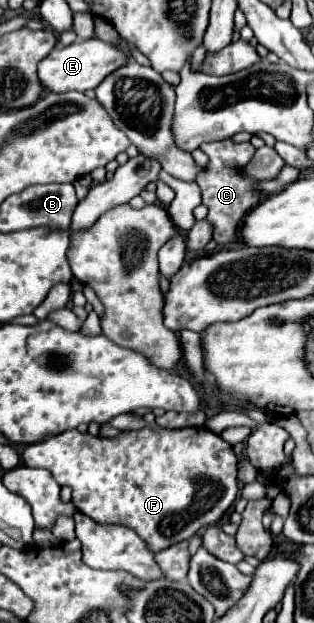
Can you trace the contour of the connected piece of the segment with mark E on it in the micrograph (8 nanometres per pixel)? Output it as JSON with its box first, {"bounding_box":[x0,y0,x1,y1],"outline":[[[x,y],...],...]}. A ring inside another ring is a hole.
{"bounding_box":[39,38,127,94],"outline":[[[91,38],[91,40],[79,40],[73,42],[71,46],[55,46],[41,62],[39,62],[39,80],[43,84],[43,88],[51,94],[63,94],[69,90],[77,90],[77,92],[87,92],[97,88],[97,84],[101,84],[101,80],[117,70],[121,64],[127,64],[127,56],[123,52],[119,52],[117,48],[113,48],[113,44],[109,42],[101,42],[99,38]]]}

